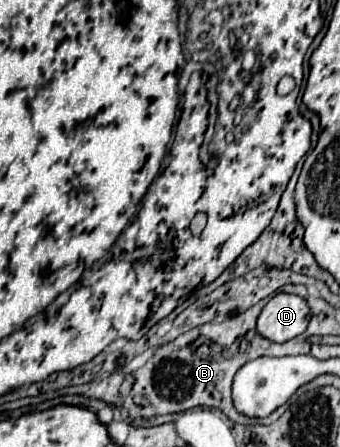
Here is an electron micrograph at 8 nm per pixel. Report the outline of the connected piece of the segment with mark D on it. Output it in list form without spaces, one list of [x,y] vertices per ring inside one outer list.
[[[276,293],[258,317],[258,333],[274,343],[286,343],[308,327],[310,307],[298,295]]]

